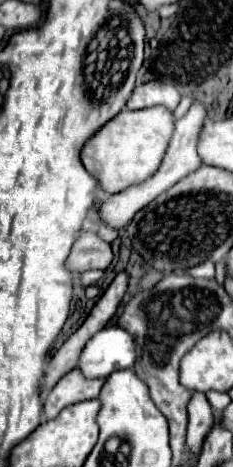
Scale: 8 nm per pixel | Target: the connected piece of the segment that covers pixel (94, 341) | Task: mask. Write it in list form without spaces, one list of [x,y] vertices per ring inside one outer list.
[[[111,325],[89,339],[79,359],[79,369],[89,379],[109,377],[113,371],[133,367],[135,359],[137,351],[133,337],[125,329]]]

